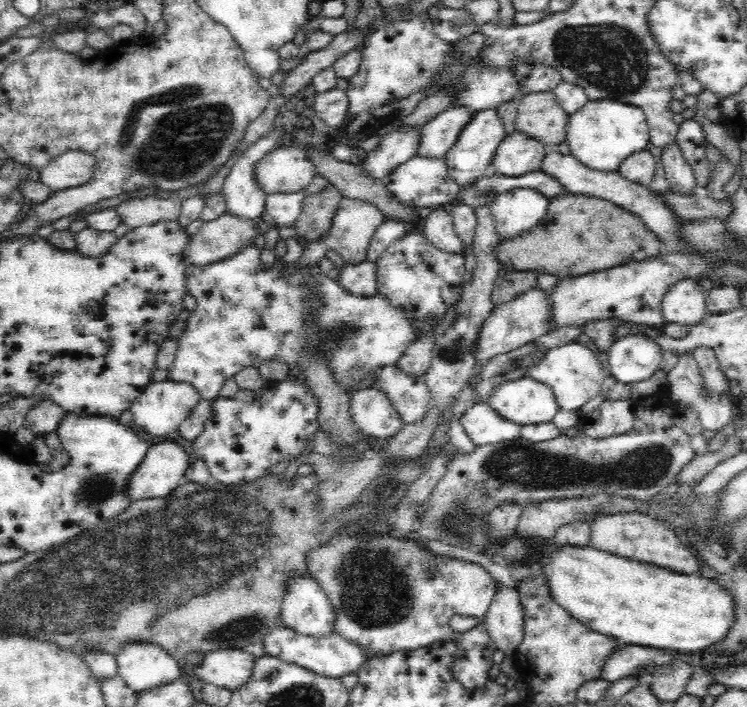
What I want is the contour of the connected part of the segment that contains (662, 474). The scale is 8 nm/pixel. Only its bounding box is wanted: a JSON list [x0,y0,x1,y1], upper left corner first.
[418,391,695,546]

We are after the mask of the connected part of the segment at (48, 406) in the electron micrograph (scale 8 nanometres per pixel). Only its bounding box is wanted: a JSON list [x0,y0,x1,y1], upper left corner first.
[23,399,65,436]

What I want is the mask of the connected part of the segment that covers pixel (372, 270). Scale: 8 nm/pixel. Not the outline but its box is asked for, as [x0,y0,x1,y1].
[336,261,376,297]

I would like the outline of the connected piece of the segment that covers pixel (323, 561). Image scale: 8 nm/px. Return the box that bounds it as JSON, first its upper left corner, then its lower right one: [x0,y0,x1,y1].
[314,534,499,689]

